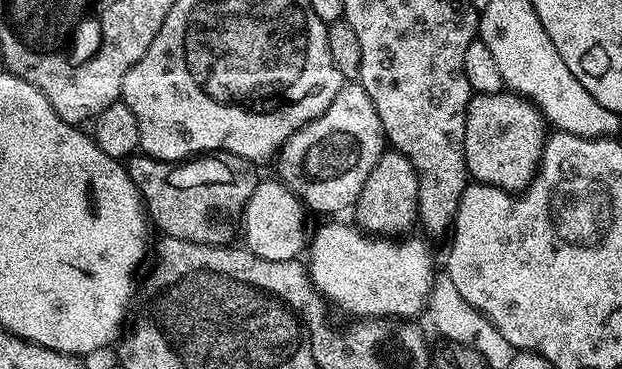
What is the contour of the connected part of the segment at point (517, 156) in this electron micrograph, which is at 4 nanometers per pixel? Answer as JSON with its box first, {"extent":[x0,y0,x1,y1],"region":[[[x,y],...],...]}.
{"extent":[464,91,548,195],"region":[[[503,91],[500,93],[479,93],[471,96],[466,108],[466,130],[464,131],[464,155],[466,156],[467,174],[479,185],[491,185],[497,189],[503,189],[506,193],[515,195],[521,194],[530,188],[530,182],[534,179],[534,174],[538,172],[538,167],[542,163],[542,154],[546,152],[546,138],[548,136],[548,122],[542,116],[540,110],[534,106],[534,102],[529,97],[513,91]]]}

